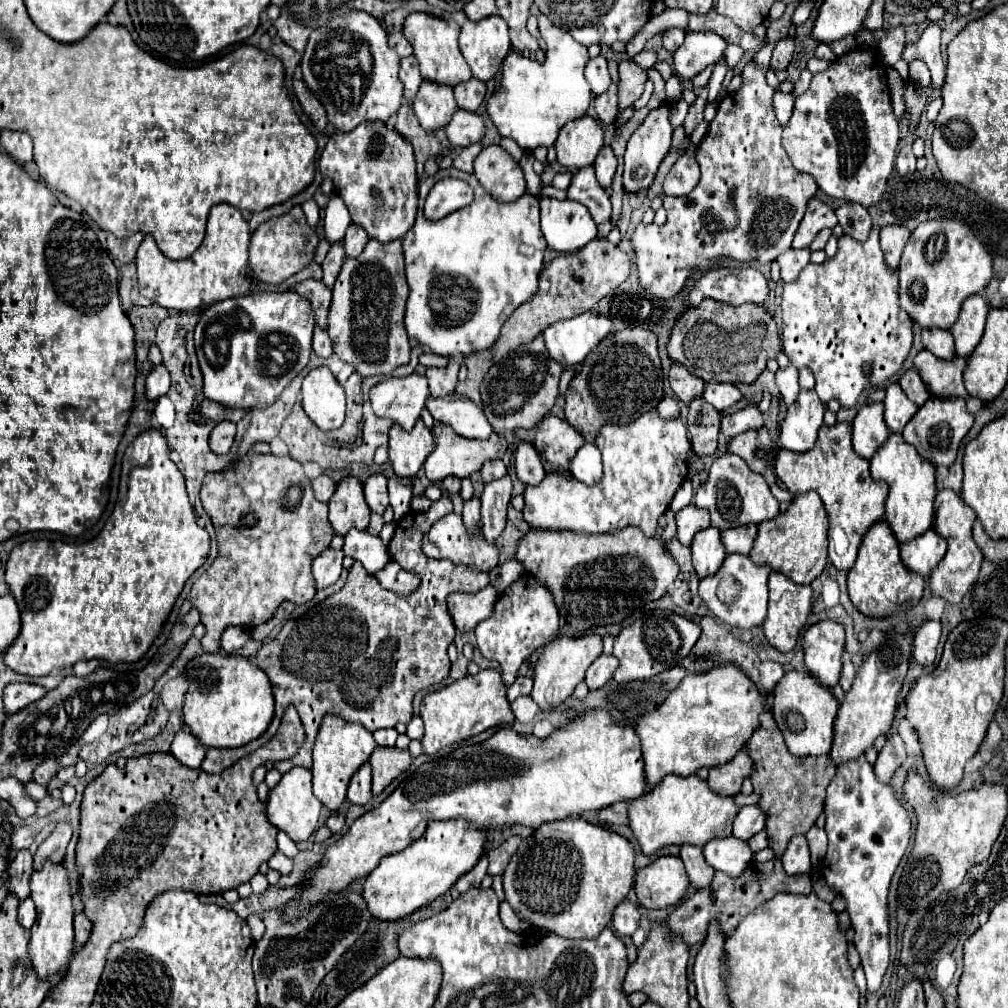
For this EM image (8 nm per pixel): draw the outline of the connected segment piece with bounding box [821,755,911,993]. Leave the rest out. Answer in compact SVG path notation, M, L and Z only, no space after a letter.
M865 755L837 767L827 787L825 815L829 849L821 863L821 871L827 885L847 901L847 913L855 925L855 947L867 977L867 991L875 993L889 965L889 885L909 845L911 819L903 803L895 797L893 787L875 777L873 765L867 763Z

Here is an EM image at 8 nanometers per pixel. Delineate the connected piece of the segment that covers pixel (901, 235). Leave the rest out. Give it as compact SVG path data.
M889 225L881 229L881 251L883 251L883 259L889 265L889 269L897 271L899 259L909 241L909 235L911 231L901 225Z

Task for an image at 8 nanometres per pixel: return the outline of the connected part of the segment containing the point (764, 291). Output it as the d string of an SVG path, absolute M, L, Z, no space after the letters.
M715 267L693 281L683 309L697 307L703 299L727 305L765 305L769 295L767 279L755 267Z

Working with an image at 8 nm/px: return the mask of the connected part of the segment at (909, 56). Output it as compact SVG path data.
M929 25L923 35L919 37L917 43L907 45L903 49L901 59L909 65L913 59L921 59L927 63L931 71L931 89L941 89L945 81L945 63L941 59L939 51L939 39L941 39L941 27L939 25Z

